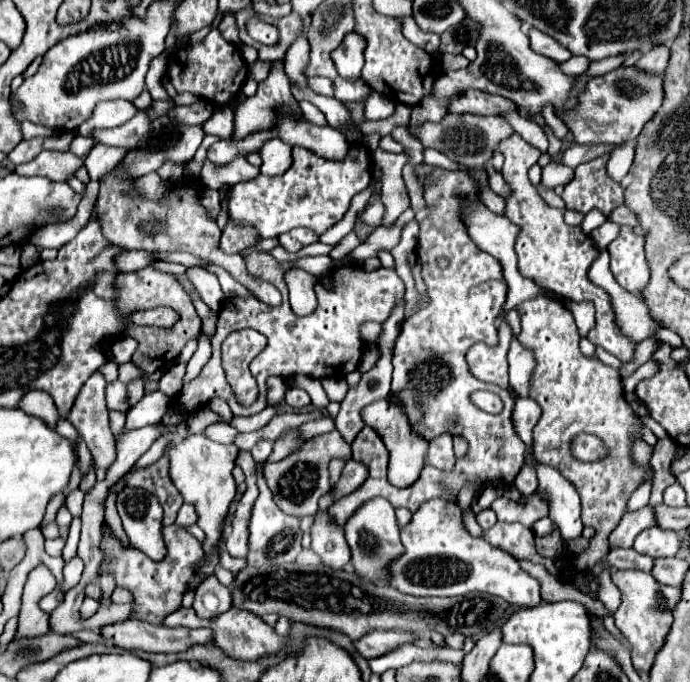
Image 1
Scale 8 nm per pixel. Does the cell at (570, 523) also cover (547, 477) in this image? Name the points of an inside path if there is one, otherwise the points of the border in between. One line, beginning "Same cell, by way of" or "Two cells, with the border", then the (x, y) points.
Same cell, by way of (557, 500)

